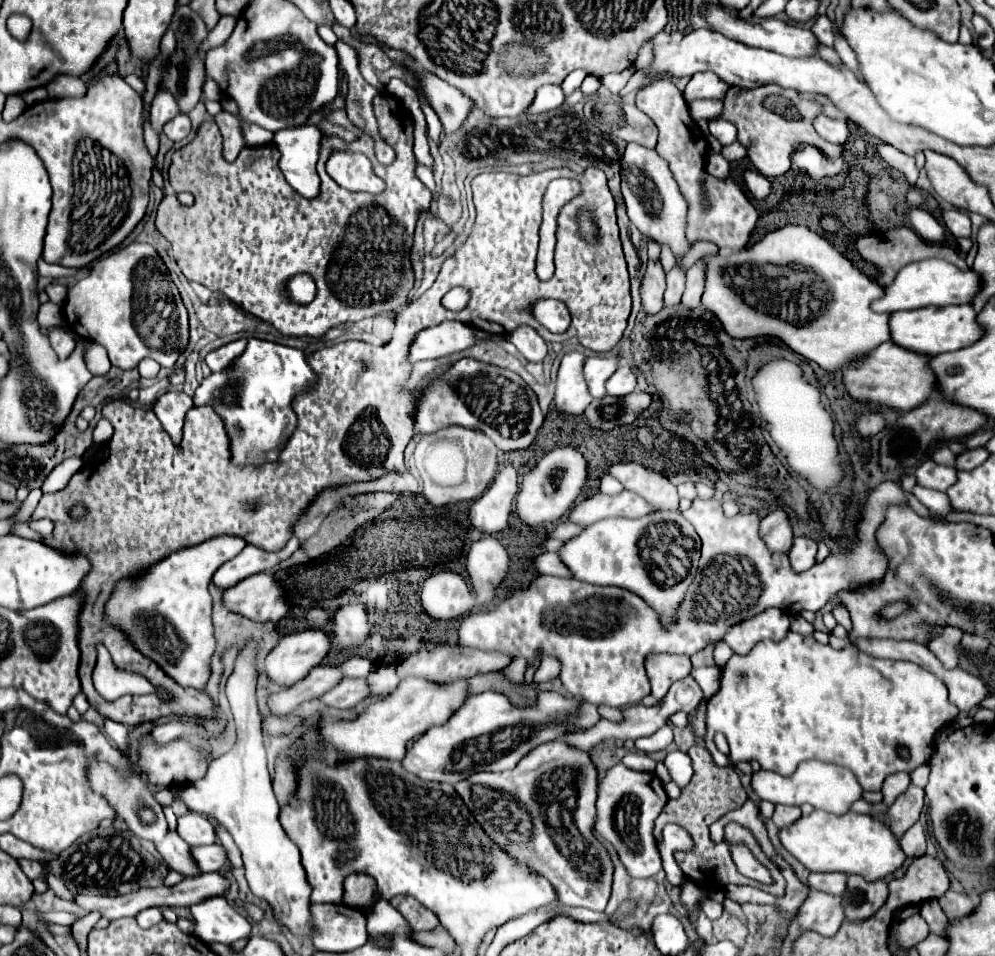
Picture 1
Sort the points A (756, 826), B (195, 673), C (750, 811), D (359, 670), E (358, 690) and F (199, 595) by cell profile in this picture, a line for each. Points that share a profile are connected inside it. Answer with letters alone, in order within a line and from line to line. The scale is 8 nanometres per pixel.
A C
B F
D
E

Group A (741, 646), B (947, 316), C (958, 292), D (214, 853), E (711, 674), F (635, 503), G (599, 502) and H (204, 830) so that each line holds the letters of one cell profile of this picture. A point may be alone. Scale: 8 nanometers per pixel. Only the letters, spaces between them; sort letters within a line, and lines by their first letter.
A
B
C
D
E
F G
H

